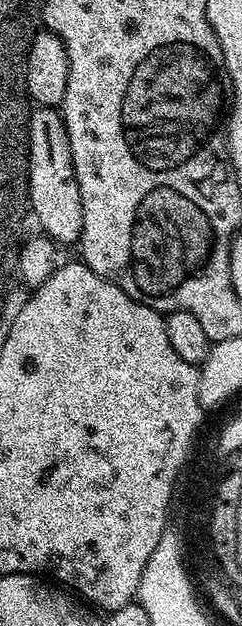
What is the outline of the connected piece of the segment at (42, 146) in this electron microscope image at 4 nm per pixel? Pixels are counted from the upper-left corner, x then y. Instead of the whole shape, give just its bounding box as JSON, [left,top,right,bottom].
[27,107,83,245]

